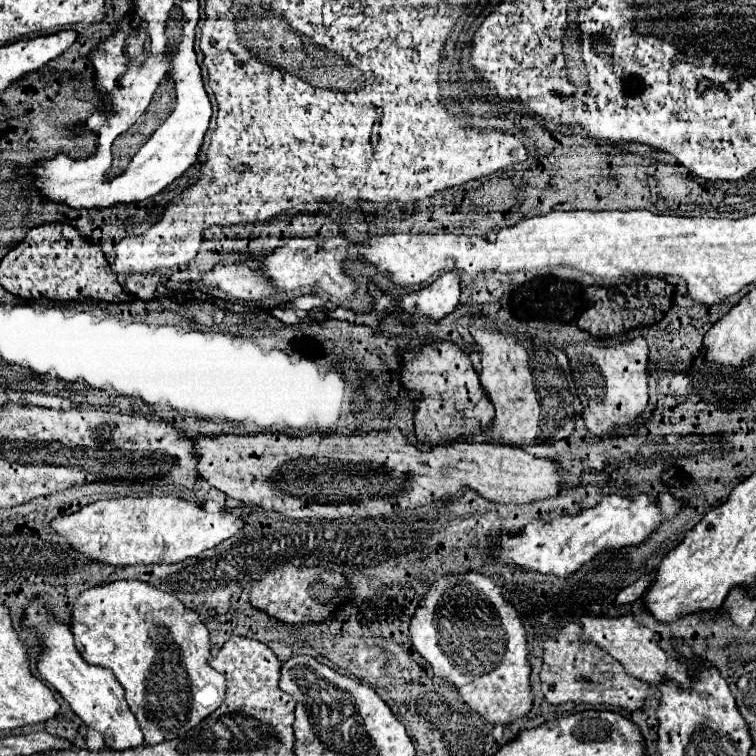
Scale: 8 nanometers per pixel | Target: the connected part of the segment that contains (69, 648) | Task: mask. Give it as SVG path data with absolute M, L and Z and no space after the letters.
M34 601L24 611L24 625L34 627L38 633L44 635L44 653L38 657L38 671L72 707L72 711L84 721L86 727L98 731L104 737L106 747L112 749L130 749L142 745L142 731L140 725L130 711L124 689L112 675L112 671L96 665L88 665L74 647L74 637L68 625L56 623L50 611L44 607L42 601Z

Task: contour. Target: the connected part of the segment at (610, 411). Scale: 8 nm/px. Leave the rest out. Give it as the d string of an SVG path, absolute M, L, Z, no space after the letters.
M642 337L610 347L596 345L596 341L572 343L566 347L566 355L584 405L582 419L590 435L598 437L624 425L634 425L644 415L648 407L648 345Z

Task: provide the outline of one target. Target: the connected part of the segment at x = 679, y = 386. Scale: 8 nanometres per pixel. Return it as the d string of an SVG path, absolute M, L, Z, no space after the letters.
M680 373L680 375L674 375L670 389L672 389L672 393L676 393L684 399L686 393L688 393L688 383L690 383L690 377L686 373Z

